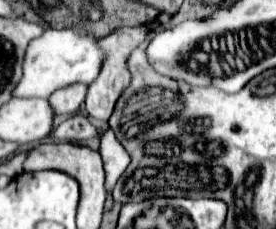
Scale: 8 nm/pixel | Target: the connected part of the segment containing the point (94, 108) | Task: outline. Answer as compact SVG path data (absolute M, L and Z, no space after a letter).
M122 27L122 29L116 29L109 36L106 36L98 41L98 45L106 54L104 59L104 65L100 69L100 75L96 77L96 81L92 81L88 85L88 93L86 93L86 109L88 109L88 115L94 117L94 119L100 119L100 121L108 121L110 115L112 115L112 109L120 97L120 93L128 87L130 83L130 73L126 69L126 59L130 55L132 49L136 49L144 37L146 37L148 29L146 27Z

